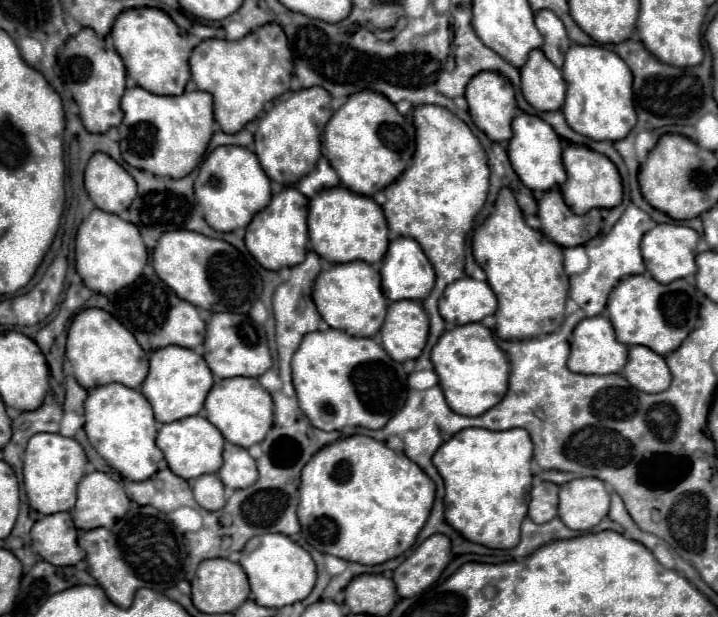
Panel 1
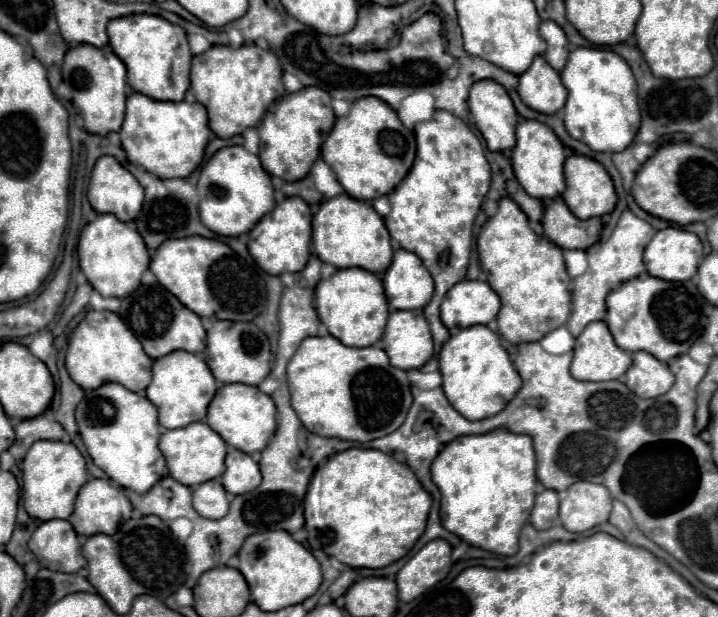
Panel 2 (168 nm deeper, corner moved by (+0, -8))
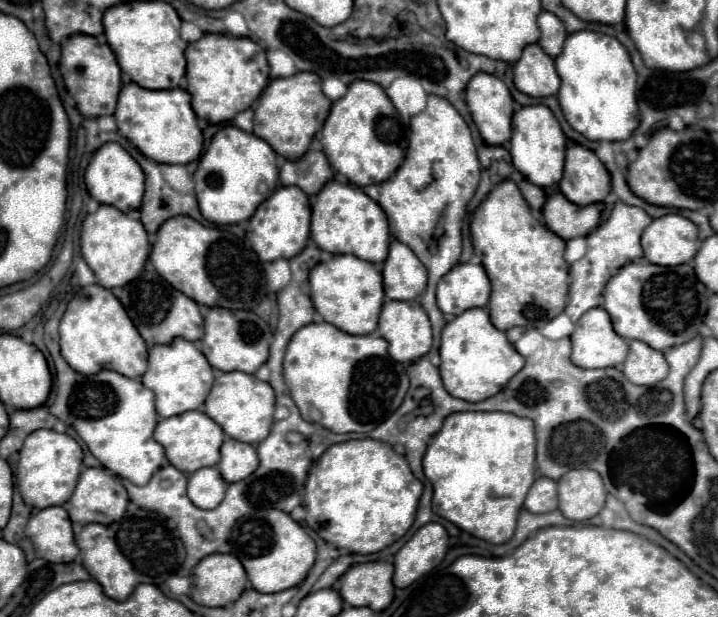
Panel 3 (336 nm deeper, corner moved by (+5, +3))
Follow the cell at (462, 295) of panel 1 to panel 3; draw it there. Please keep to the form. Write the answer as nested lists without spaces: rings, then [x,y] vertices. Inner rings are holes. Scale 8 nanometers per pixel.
[[[459,263],[437,285],[437,305],[445,315],[461,315],[473,307],[485,307],[491,285],[483,265]]]

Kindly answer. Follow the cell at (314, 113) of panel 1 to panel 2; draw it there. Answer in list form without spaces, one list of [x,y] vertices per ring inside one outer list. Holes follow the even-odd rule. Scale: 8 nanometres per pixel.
[[[318,86],[302,88],[276,102],[258,126],[260,132],[260,162],[270,176],[278,176],[286,182],[298,182],[308,176],[312,164],[320,156],[320,146],[330,132],[336,116],[332,110],[332,98]]]

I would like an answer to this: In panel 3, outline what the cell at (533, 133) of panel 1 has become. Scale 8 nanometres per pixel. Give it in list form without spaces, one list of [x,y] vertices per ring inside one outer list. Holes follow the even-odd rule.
[[[529,105],[521,107],[513,115],[513,135],[509,141],[509,153],[513,157],[515,169],[533,185],[551,187],[559,183],[563,175],[563,159],[565,159],[565,135],[561,131],[559,121],[545,105]]]

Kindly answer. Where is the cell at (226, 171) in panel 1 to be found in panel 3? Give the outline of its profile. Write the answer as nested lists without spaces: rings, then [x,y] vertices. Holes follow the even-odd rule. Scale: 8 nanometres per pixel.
[[[227,125],[215,133],[193,175],[201,215],[217,225],[245,221],[255,213],[257,205],[273,193],[277,177],[277,153],[271,149],[271,145],[253,133],[245,133],[235,125]]]

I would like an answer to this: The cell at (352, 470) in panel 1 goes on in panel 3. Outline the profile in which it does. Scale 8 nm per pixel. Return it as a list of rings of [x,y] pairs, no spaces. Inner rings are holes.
[[[355,439],[331,445],[309,469],[309,477],[305,483],[305,523],[327,543],[337,549],[347,549],[349,553],[369,555],[377,553],[397,539],[401,539],[409,527],[413,525],[419,497],[423,485],[411,473],[407,459],[393,451],[391,445],[375,441],[375,439]]]

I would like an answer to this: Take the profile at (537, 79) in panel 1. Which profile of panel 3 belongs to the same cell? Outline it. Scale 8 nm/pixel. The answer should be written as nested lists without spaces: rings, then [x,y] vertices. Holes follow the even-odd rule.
[[[527,45],[515,63],[515,87],[531,97],[549,97],[559,91],[559,77],[553,59],[539,47]]]

